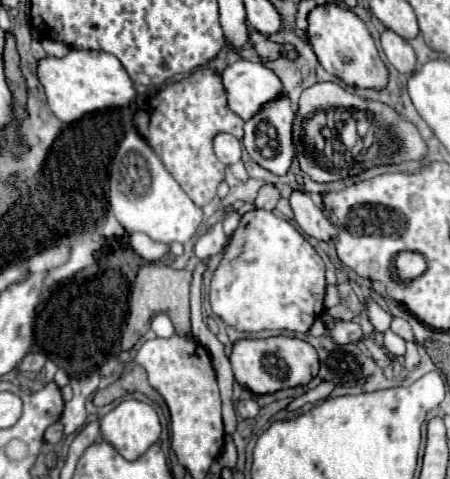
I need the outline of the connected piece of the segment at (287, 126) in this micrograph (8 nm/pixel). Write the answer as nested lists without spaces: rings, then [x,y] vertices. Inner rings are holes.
[[[278,99],[278,103],[270,103],[266,111],[260,111],[254,115],[254,119],[246,121],[244,125],[244,147],[254,163],[268,169],[274,175],[286,175],[290,171],[292,159],[294,159],[294,143],[292,143],[292,125],[294,125],[294,113],[290,109],[290,99]]]

